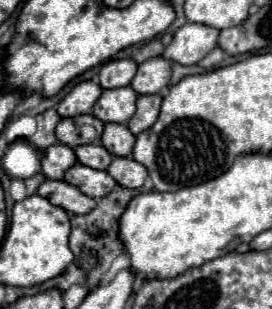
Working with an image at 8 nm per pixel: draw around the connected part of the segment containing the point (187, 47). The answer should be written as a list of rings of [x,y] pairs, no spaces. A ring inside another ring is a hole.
[[[187,22],[175,32],[163,56],[169,62],[177,62],[177,64],[197,64],[217,46],[217,36],[219,30],[215,28]]]

